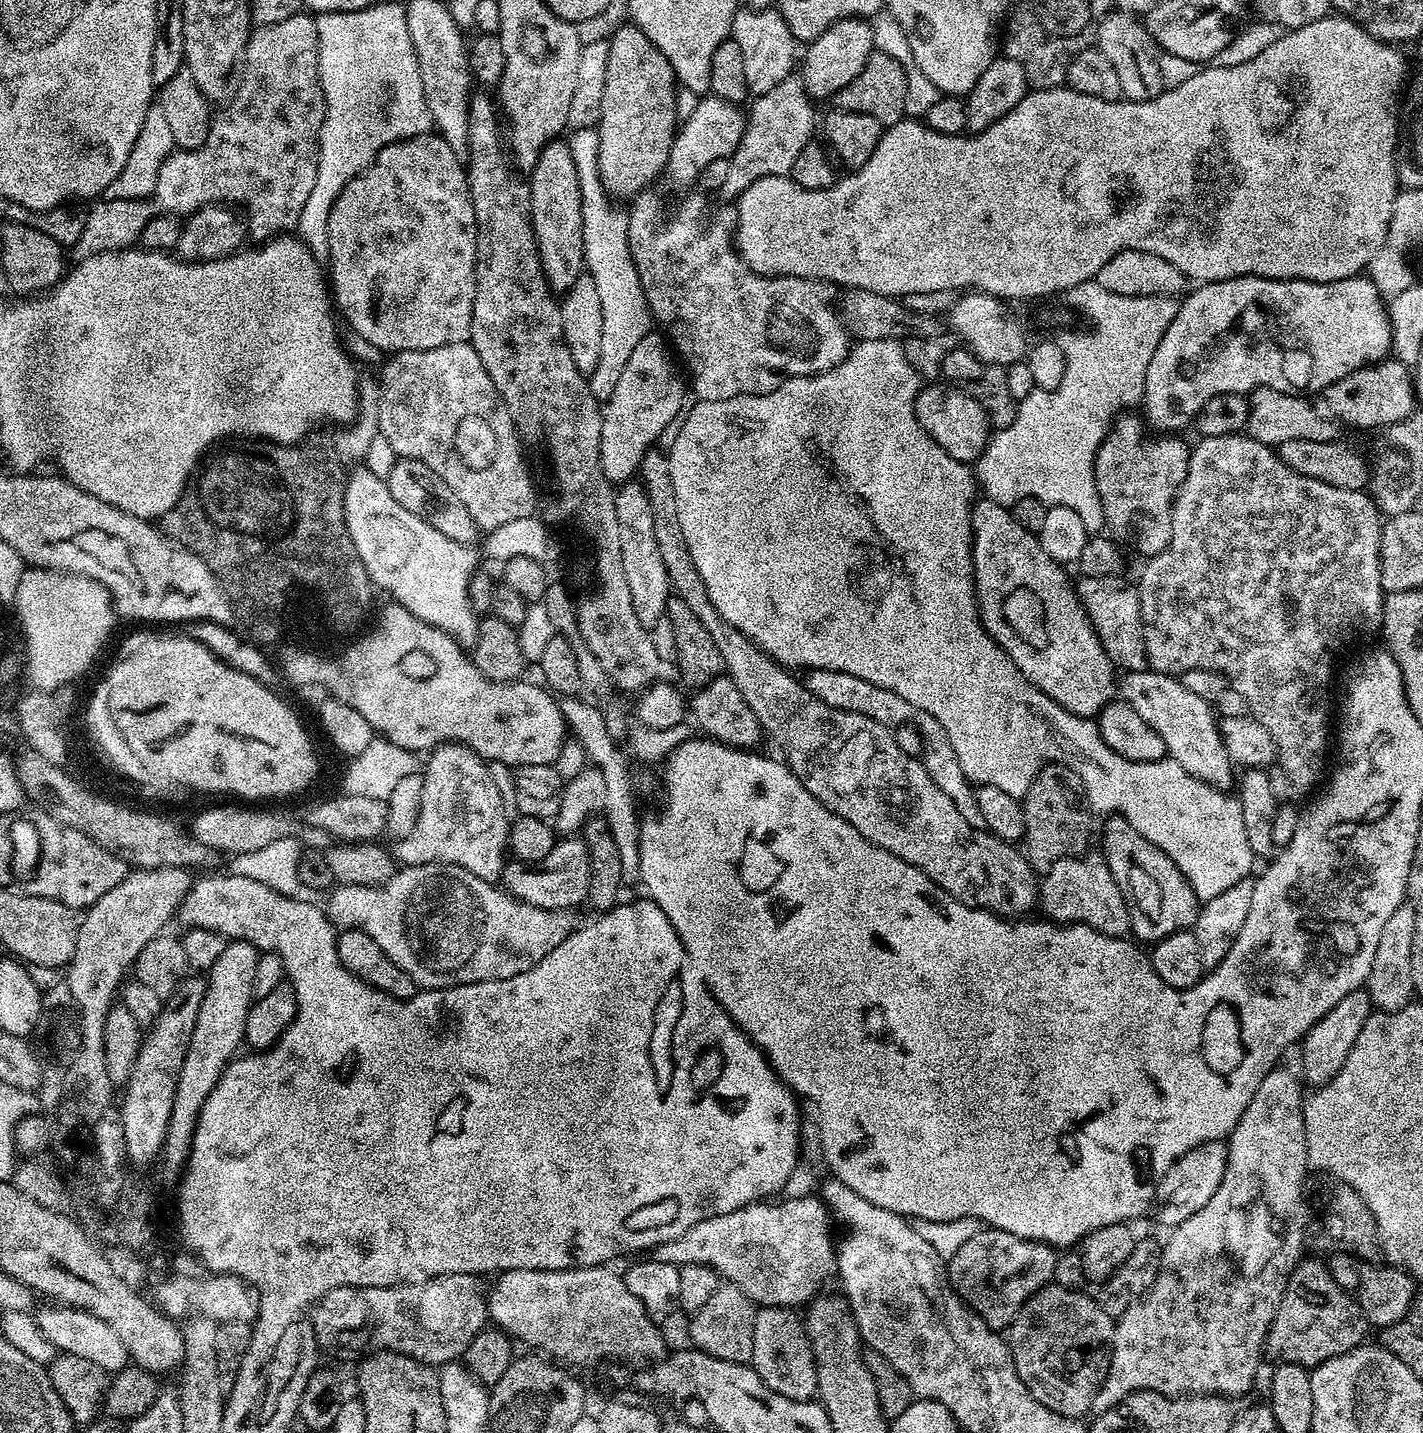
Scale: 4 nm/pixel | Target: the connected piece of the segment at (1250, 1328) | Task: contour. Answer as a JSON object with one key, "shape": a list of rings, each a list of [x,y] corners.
{"shape":[[[1277,1066],[1273,1068],[1271,1072],[1266,1074],[1266,1078],[1262,1078],[1262,1082],[1258,1086],[1258,1090],[1254,1094],[1254,1098],[1250,1102],[1250,1106],[1246,1108],[1242,1118],[1238,1122],[1238,1126],[1235,1130],[1232,1131],[1232,1135],[1229,1136],[1226,1141],[1228,1146],[1228,1162],[1226,1164],[1226,1174],[1222,1178],[1222,1186],[1218,1188],[1217,1193],[1214,1194],[1214,1198],[1210,1198],[1210,1202],[1206,1202],[1206,1206],[1202,1206],[1202,1210],[1198,1210],[1198,1214],[1190,1214],[1190,1218],[1186,1218],[1186,1222],[1182,1222],[1176,1228],[1171,1229],[1169,1236],[1172,1237],[1169,1238],[1168,1245],[1165,1246],[1164,1252],[1162,1248],[1162,1251],[1158,1256],[1160,1261],[1160,1269],[1158,1270],[1158,1278],[1154,1282],[1154,1286],[1150,1291],[1147,1292],[1147,1294],[1144,1296],[1144,1299],[1140,1300],[1139,1303],[1133,1306],[1133,1308],[1127,1308],[1123,1315],[1121,1315],[1115,1321],[1116,1333],[1114,1334],[1114,1342],[1112,1343],[1112,1365],[1106,1374],[1106,1382],[1102,1382],[1100,1393],[1096,1395],[1094,1402],[1092,1403],[1093,1413],[1099,1414],[1110,1410],[1114,1406],[1118,1406],[1121,1404],[1121,1402],[1124,1401],[1124,1399],[1126,1399],[1126,1397],[1131,1395],[1132,1392],[1160,1392],[1164,1396],[1171,1396],[1173,1398],[1183,1396],[1185,1394],[1191,1394],[1193,1396],[1227,1396],[1229,1398],[1241,1398],[1240,1396],[1246,1395],[1247,1392],[1251,1390],[1252,1383],[1255,1382],[1256,1375],[1258,1375],[1260,1372],[1260,1356],[1262,1360],[1264,1343],[1268,1337],[1270,1326],[1274,1322],[1274,1314],[1282,1302],[1284,1291],[1288,1285],[1288,1279],[1292,1277],[1292,1272],[1296,1269],[1297,1264],[1299,1264],[1302,1259],[1302,1253],[1300,1253],[1300,1251],[1302,1251],[1304,1248],[1304,1227],[1306,1227],[1308,1224],[1308,1208],[1306,1205],[1304,1205],[1304,1179],[1310,1175],[1310,1169],[1308,1166],[1308,1147],[1306,1146],[1306,1130],[1304,1129],[1305,1097],[1303,1095],[1300,1096],[1301,1081],[1298,1079],[1298,1076],[1297,1080],[1298,1081],[1296,1081],[1295,1074],[1292,1072],[1287,1072],[1287,1070],[1284,1069],[1284,1066]]]}

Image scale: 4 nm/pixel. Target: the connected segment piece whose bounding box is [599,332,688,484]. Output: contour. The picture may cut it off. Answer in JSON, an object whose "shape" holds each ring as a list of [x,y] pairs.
{"shape":[[[654,332],[645,335],[638,342],[622,375],[618,380],[618,386],[614,388],[614,394],[605,401],[602,410],[602,439],[599,442],[599,460],[602,462],[602,470],[609,483],[621,484],[631,481],[639,471],[642,458],[658,441],[660,434],[683,413],[686,403],[684,398],[688,395],[686,382],[680,376],[681,369],[676,368],[677,361],[663,337],[658,338]]]}

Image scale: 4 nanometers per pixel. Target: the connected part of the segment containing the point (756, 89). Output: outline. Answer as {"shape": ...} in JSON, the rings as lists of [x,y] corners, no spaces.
{"shape":[[[741,7],[733,18],[733,26],[730,35],[731,40],[738,42],[742,50],[743,70],[746,70],[746,86],[753,97],[766,94],[774,90],[785,78],[793,75],[798,64],[798,42],[786,26],[786,22],[780,16],[775,7],[767,8],[761,12],[755,12],[749,8]]]}

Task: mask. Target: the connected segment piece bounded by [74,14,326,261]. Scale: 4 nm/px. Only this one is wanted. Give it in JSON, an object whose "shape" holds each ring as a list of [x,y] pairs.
{"shape":[[[301,14],[274,26],[257,27],[248,37],[248,46],[242,57],[243,68],[244,73],[240,76],[240,85],[237,88],[235,85],[234,95],[223,105],[225,108],[221,112],[213,115],[203,146],[173,151],[165,159],[150,202],[147,199],[108,200],[88,212],[86,230],[82,230],[82,238],[78,238],[74,249],[77,261],[133,247],[139,241],[146,222],[157,214],[187,218],[199,208],[211,204],[248,208],[246,232],[256,242],[267,242],[296,232],[302,209],[306,202],[310,202],[314,181],[318,179],[320,135],[326,114],[318,70],[318,26],[315,19]]]}

